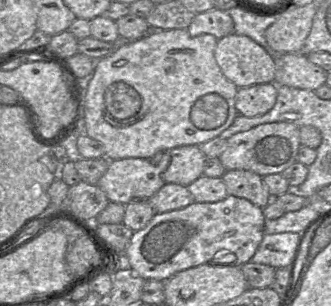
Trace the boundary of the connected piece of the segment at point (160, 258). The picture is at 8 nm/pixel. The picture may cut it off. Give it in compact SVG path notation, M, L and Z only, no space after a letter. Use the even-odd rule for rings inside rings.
M233 195L217 202L194 202L184 208L156 213L149 223L134 231L124 253L122 264L146 280L166 280L175 273L204 263L242 265L250 262L265 234L263 208Z

